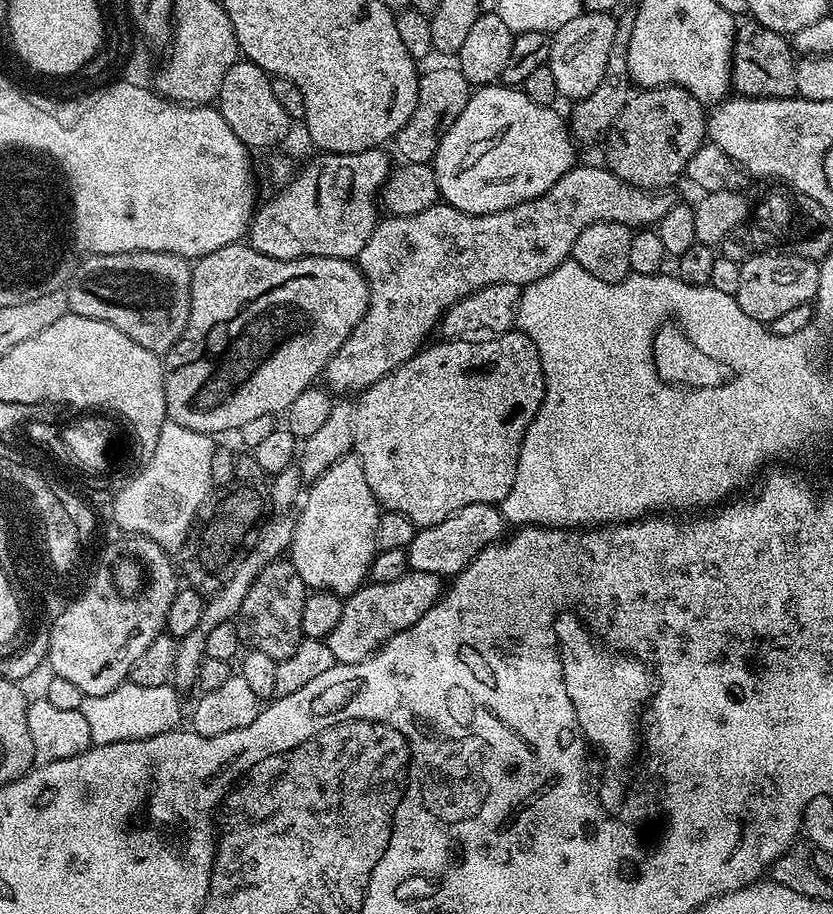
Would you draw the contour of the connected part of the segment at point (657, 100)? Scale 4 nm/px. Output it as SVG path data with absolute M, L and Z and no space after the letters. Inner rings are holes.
M673 84L636 90L606 133L606 166L631 188L668 190L679 176L687 173L690 158L698 154L707 134L706 105L694 98L690 90Z

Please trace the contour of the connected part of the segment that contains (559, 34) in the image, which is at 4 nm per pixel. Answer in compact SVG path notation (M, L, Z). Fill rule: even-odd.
M581 11L579 16L570 18L566 26L562 26L557 32L551 33L552 49L548 55L547 65L557 83L559 95L568 102L575 102L586 98L594 91L594 86L602 82L602 74L606 74L606 58L610 58L610 46L614 46L614 32L616 30L616 16L606 12Z

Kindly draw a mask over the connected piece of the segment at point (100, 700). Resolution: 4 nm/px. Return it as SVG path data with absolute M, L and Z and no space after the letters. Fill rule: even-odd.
M122 683L110 694L85 696L80 713L90 726L93 745L110 742L130 742L138 738L154 738L154 734L171 732L180 720L180 696L172 684L162 686L134 686Z

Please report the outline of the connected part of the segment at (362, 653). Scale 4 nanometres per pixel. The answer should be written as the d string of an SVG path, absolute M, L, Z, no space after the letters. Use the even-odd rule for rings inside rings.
M409 570L395 582L365 583L344 600L342 618L338 618L338 626L330 630L326 641L330 653L338 664L362 662L366 657L379 652L390 638L394 638L394 634L414 626L414 622L418 622L418 618L422 618L426 610L440 601L441 595L441 577L425 572Z

